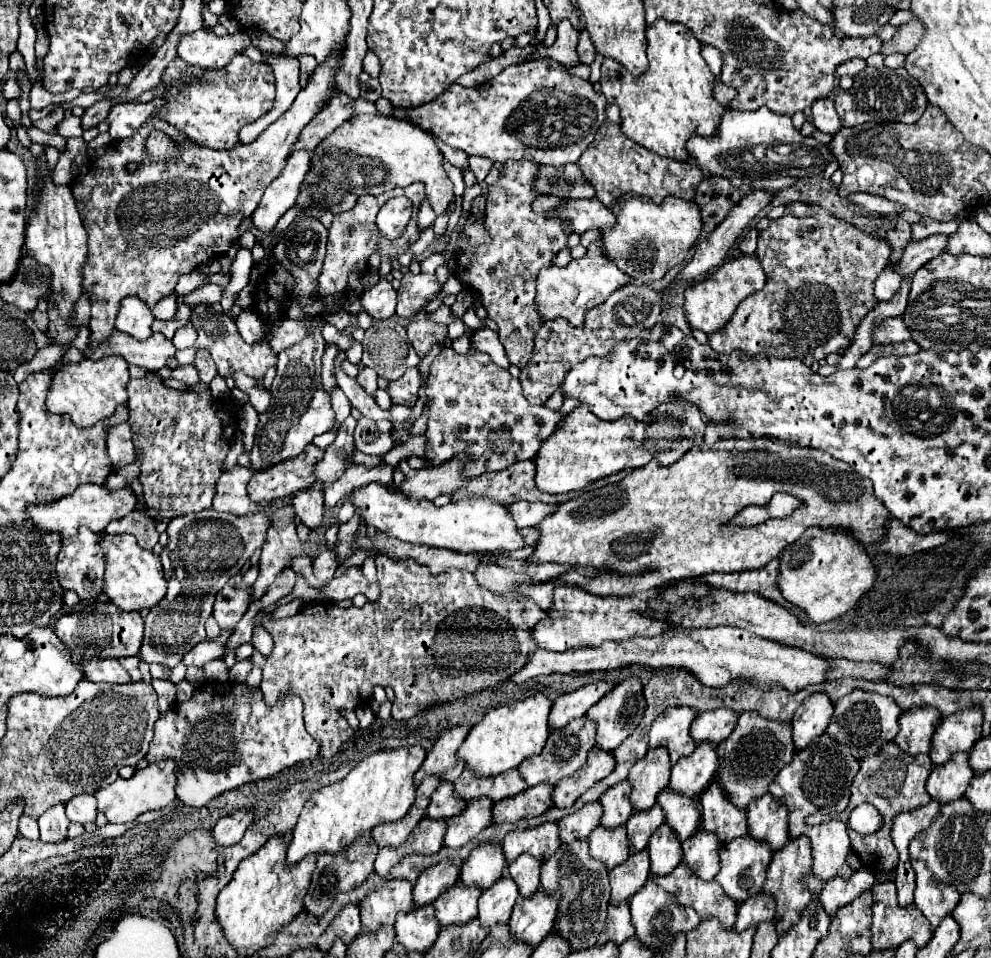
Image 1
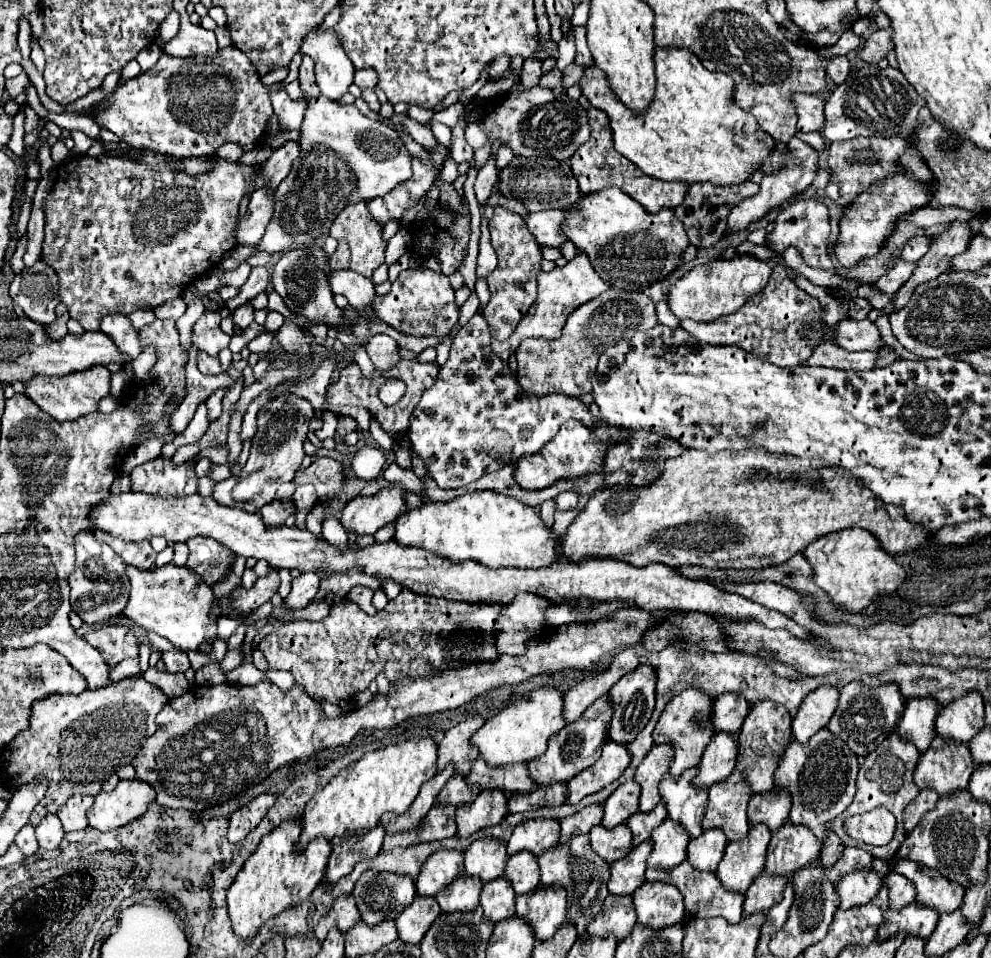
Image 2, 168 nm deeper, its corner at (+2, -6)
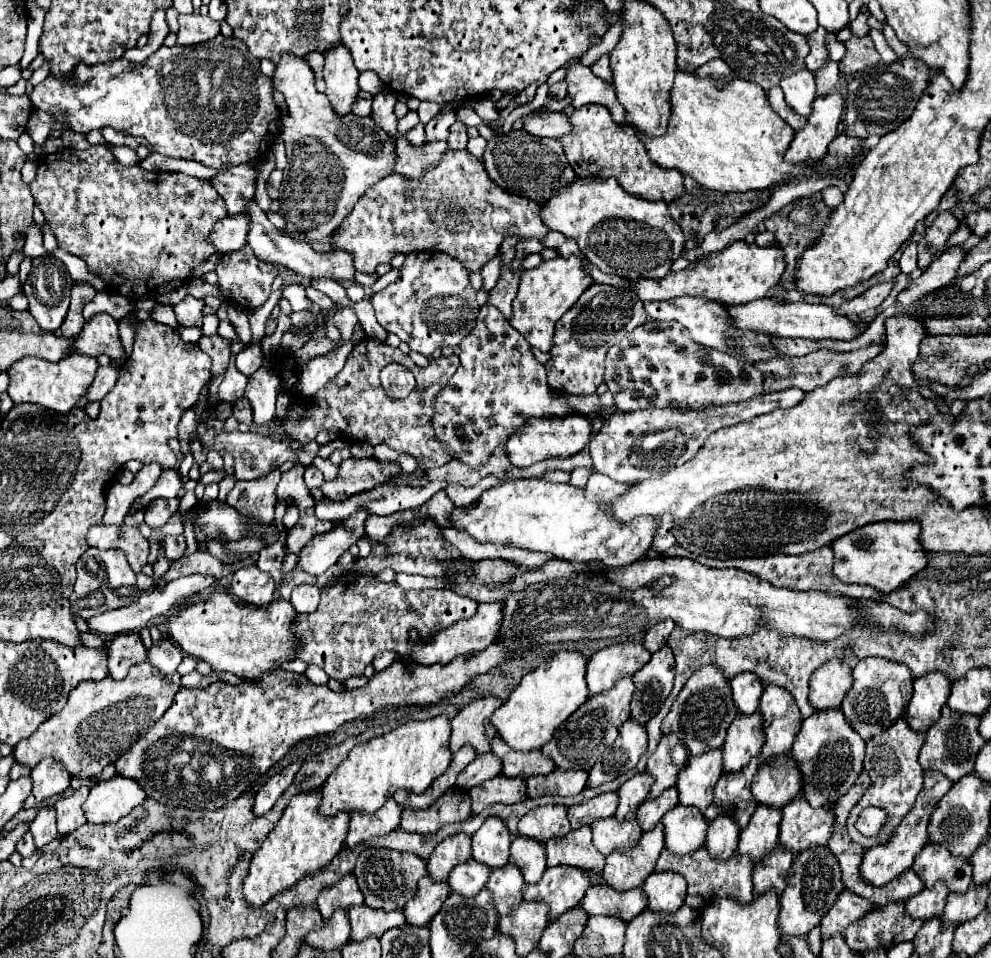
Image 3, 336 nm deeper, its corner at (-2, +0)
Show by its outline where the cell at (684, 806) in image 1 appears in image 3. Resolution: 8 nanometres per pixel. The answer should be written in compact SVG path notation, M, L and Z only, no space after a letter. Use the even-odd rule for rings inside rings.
M712 749L698 757L690 757L688 765L678 773L676 789L680 795L680 805L698 807L702 813L714 801L714 785L722 775L722 753Z

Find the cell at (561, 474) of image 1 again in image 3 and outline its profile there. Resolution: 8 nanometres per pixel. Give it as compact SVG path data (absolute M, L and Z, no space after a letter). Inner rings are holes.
M574 413L574 417L562 417L558 421L550 421L544 417L542 421L534 421L534 425L526 429L526 433L518 433L518 437L510 437L510 445L506 445L506 451L508 451L510 463L524 469L524 467L530 467L532 463L540 463L554 457L566 459L580 453L584 445L590 441L590 433L592 433L592 425L588 417L582 417L578 413Z

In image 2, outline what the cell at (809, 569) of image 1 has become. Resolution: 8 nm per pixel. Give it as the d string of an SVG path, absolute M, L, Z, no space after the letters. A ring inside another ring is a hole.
M844 529L838 533L830 533L830 535L814 541L814 543L810 543L806 547L804 555L814 569L814 583L818 587L822 587L836 605L842 605L846 611L852 611L852 613L866 609L876 597L896 591L906 581L906 571L894 561L892 555L888 555L880 547L880 541L866 529Z

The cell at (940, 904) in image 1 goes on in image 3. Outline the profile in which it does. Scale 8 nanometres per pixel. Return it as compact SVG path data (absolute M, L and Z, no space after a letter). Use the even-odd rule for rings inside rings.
M926 845L926 847L916 855L912 869L916 871L916 875L924 881L924 885L926 885L928 889L932 889L936 881L944 881L946 887L948 887L952 893L966 893L966 889L968 889L970 883L972 883L972 865L970 865L970 861L952 857L944 845Z

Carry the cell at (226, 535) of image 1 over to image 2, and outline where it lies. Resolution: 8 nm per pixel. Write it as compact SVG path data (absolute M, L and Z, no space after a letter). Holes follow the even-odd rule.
M194 537L186 545L190 547L190 557L186 567L190 571L196 571L204 583L214 585L226 577L232 555L226 547L206 537Z

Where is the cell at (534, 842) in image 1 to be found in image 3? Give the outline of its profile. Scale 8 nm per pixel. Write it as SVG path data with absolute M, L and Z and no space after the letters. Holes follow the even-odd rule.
M546 805L532 809L518 823L518 833L540 843L552 837L564 837L570 833L570 823L566 817L566 807L562 805Z

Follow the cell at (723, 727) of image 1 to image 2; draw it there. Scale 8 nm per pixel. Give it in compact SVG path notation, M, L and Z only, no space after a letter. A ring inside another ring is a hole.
M734 693L720 695L718 699L714 699L712 725L716 731L738 733L748 711L750 711L750 705L742 699L742 695L734 695Z

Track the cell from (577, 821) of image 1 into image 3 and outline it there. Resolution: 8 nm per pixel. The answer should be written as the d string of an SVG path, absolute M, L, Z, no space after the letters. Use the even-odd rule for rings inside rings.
M602 793L594 799L568 807L568 819L570 819L572 829L580 829L582 825L592 825L596 819L612 817L616 807L618 807L618 795Z

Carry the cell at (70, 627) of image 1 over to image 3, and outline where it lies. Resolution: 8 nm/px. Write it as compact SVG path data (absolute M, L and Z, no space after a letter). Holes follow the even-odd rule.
M120 633L108 645L108 669L110 677L124 679L130 665L146 661L146 649L136 633Z

